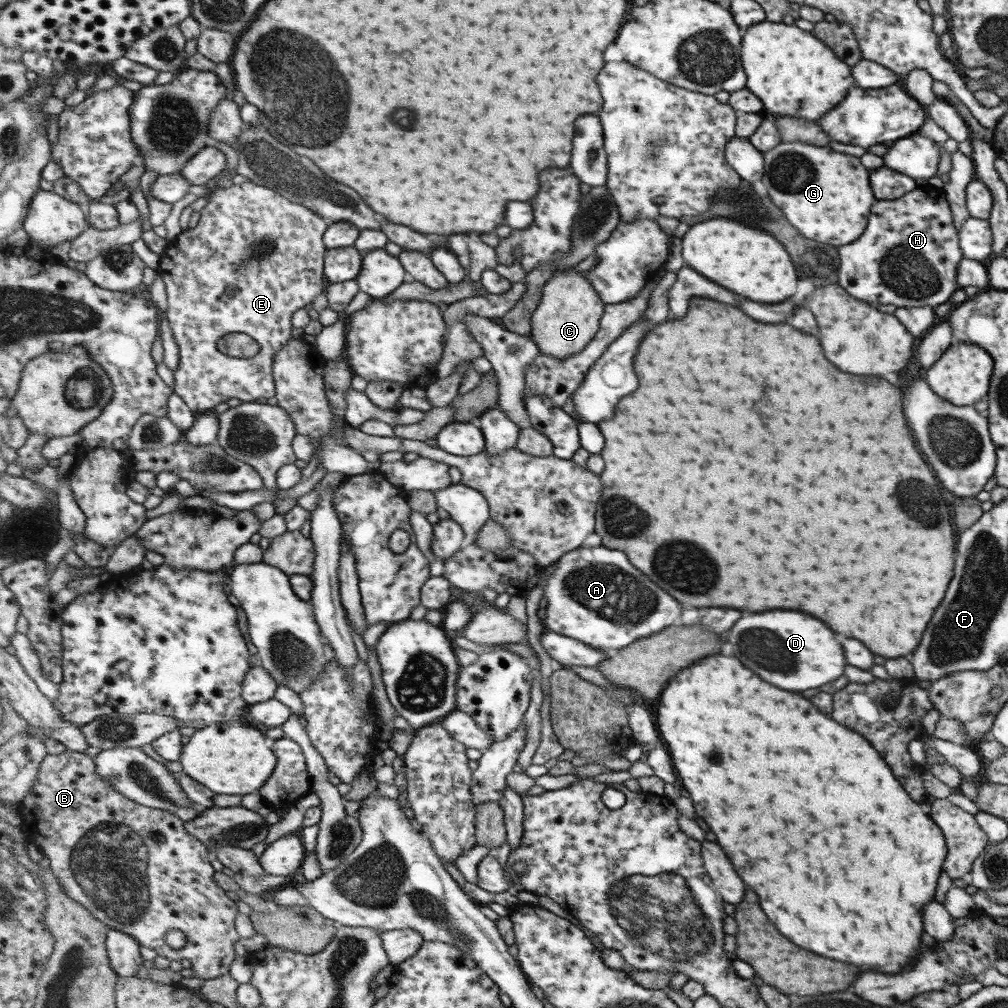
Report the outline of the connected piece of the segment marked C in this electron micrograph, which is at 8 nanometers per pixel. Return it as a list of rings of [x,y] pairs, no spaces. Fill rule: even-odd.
[[[572,268],[557,271],[545,285],[542,302],[533,314],[532,339],[538,343],[543,354],[565,360],[584,352],[600,331],[605,310],[605,302],[584,272],[572,271]]]

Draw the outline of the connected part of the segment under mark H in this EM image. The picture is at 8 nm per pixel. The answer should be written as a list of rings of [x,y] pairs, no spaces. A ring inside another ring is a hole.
[[[918,185],[897,199],[877,201],[867,218],[867,226],[861,236],[853,242],[833,248],[839,258],[836,284],[849,296],[869,304],[893,304],[896,308],[917,308],[918,306],[931,306],[950,301],[950,296],[959,288],[956,283],[956,270],[958,262],[962,259],[958,236],[952,223],[949,206],[945,201],[943,191],[935,189],[935,194],[925,194]]]

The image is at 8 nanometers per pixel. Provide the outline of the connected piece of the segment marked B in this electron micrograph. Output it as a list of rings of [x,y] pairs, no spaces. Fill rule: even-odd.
[[[67,749],[61,754],[48,754],[47,758],[41,763],[40,773],[37,783],[31,793],[27,795],[21,805],[18,807],[20,813],[23,815],[23,822],[19,826],[20,834],[24,837],[24,842],[31,842],[35,844],[40,852],[48,857],[50,868],[60,879],[60,883],[64,887],[64,891],[77,902],[80,902],[91,914],[101,922],[109,926],[109,930],[124,930],[125,933],[135,937],[141,946],[148,946],[156,950],[159,955],[164,956],[169,961],[171,960],[188,960],[192,963],[192,970],[195,976],[205,980],[211,980],[227,974],[232,969],[233,961],[236,960],[235,944],[239,942],[239,934],[236,928],[236,918],[239,910],[235,901],[231,901],[227,896],[227,891],[223,886],[216,881],[216,871],[211,862],[209,862],[210,849],[206,844],[197,840],[192,834],[188,833],[185,828],[185,821],[179,818],[176,814],[168,810],[161,810],[160,808],[151,808],[150,806],[143,806],[136,801],[133,801],[125,795],[117,792],[113,784],[103,778],[97,772],[96,759],[90,758],[83,752]],[[169,930],[179,930],[185,935],[186,943],[180,948],[171,948],[167,944],[167,934]]]

